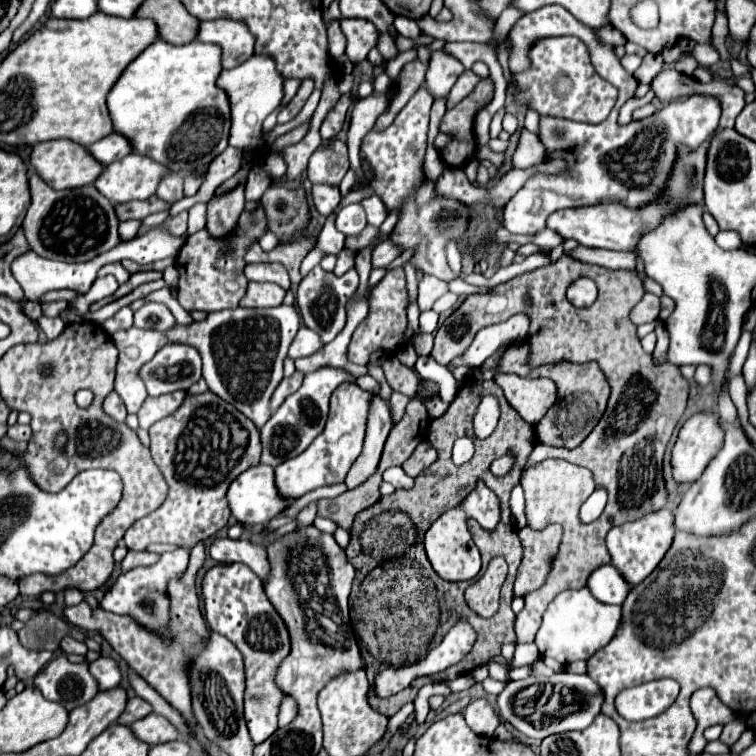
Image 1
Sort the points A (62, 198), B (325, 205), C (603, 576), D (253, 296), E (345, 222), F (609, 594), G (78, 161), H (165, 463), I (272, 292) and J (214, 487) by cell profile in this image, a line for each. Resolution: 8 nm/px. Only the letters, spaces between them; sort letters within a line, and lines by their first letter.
A
B
C F
D I
E
G
H J

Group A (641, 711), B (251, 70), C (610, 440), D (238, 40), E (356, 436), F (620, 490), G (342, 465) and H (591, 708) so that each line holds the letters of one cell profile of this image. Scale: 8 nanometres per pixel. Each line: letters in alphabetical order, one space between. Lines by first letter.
A
B
C F
D
E G
H

